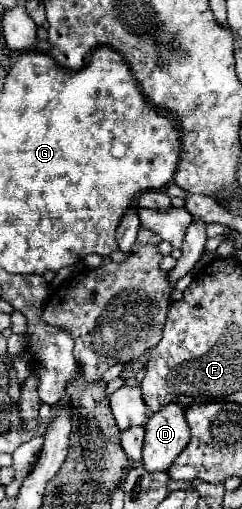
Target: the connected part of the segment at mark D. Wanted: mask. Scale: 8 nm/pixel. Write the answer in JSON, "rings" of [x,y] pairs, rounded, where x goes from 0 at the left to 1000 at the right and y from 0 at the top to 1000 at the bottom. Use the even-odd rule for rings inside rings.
{"rings":[[[694,794],[628,813],[599,833],[587,916],[612,927],[686,927],[785,868],[785,841],[760,829],[760,802]]]}

